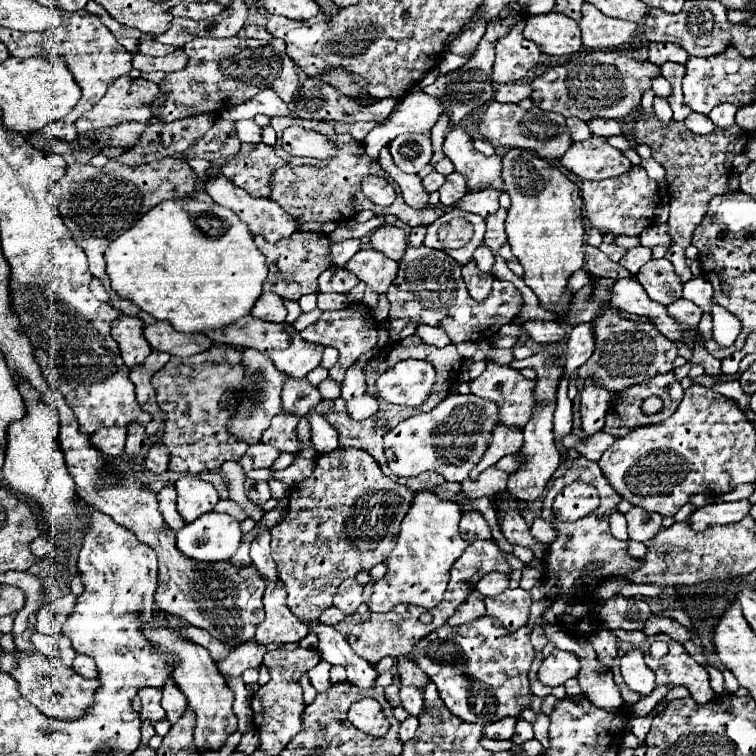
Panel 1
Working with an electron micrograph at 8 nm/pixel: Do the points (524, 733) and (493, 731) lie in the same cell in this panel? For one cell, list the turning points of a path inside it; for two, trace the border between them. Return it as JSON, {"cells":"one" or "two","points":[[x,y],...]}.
{"cells":"two","points":[[511,739],[513,737],[517,725],[517,718]]}

